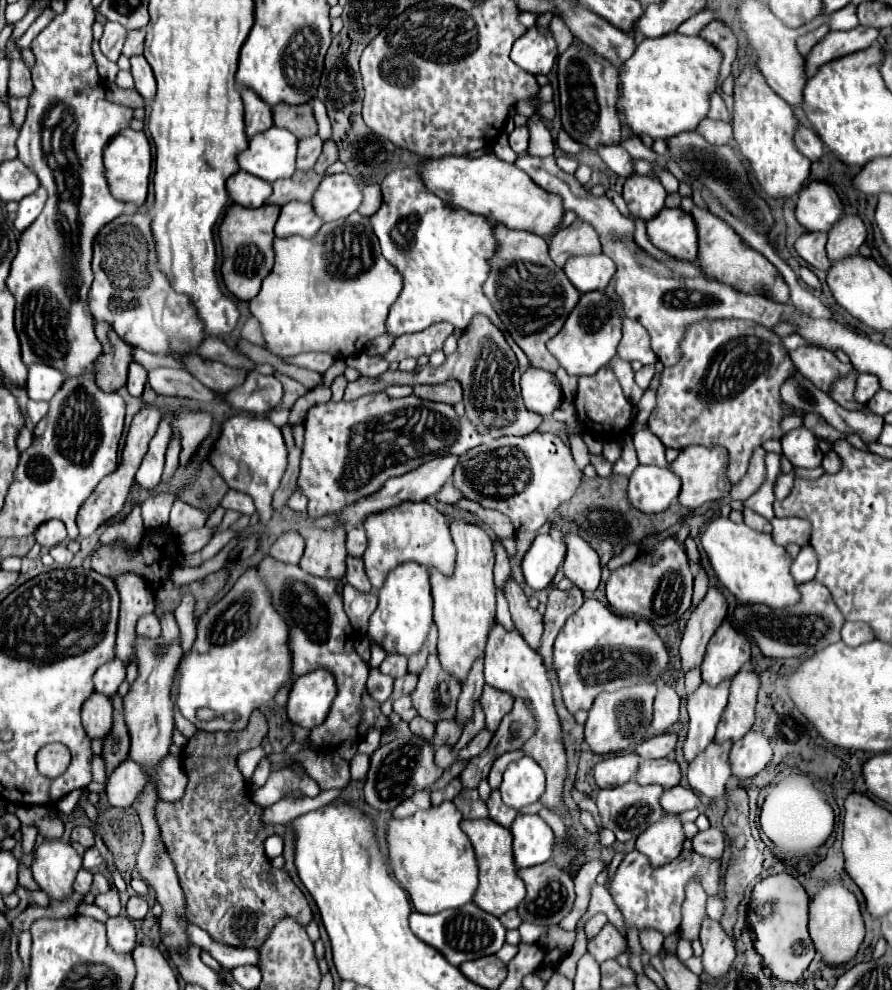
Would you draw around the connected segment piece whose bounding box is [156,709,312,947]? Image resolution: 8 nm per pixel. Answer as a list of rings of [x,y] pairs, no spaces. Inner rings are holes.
[[[258,709],[252,713],[248,727],[242,731],[196,731],[182,749],[182,767],[188,775],[188,787],[182,799],[176,803],[156,803],[156,819],[162,831],[162,839],[168,847],[168,855],[176,867],[176,875],[186,897],[184,907],[188,907],[188,921],[206,929],[212,939],[234,947],[260,947],[276,921],[280,921],[284,915],[296,917],[302,925],[308,925],[312,919],[312,911],[304,893],[296,887],[284,869],[270,865],[270,859],[264,851],[266,837],[274,833],[286,833],[286,825],[264,823],[264,807],[256,805],[252,797],[244,797],[250,795],[250,789],[238,769],[238,755],[252,749],[252,733],[268,733],[266,717]]]

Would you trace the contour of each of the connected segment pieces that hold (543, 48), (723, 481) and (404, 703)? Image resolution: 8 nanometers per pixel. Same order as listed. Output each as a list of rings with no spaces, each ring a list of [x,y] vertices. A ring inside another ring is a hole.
[[[528,29],[512,47],[510,59],[532,75],[548,75],[556,61],[556,43],[548,29]]]
[[[686,447],[680,451],[676,461],[670,463],[670,471],[674,471],[682,479],[682,489],[678,495],[678,501],[686,509],[698,509],[704,503],[724,499],[730,493],[730,483],[726,477],[726,467],[728,467],[728,451],[724,447]]]
[[[402,695],[400,699],[394,701],[394,711],[402,715],[404,721],[410,721],[412,717],[416,717],[416,709],[412,707],[412,697],[410,695]]]

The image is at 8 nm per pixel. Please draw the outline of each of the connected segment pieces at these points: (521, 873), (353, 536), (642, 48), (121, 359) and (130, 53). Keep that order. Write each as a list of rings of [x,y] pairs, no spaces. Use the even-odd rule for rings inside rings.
[[[546,861],[528,869],[518,869],[518,877],[526,883],[526,897],[516,909],[522,921],[536,925],[558,925],[574,905],[574,883],[568,871],[560,871],[556,863]]]
[[[352,527],[352,531],[346,533],[346,551],[352,557],[362,557],[366,551],[368,539],[364,527]]]
[[[672,33],[656,39],[642,39],[636,47],[636,53],[622,67],[620,73],[622,95],[618,99],[618,111],[636,135],[648,133],[652,139],[668,139],[684,131],[694,131],[698,123],[708,115],[710,95],[716,93],[718,87],[720,63],[722,63],[720,51],[716,51],[712,43],[700,37],[686,37],[680,33]]]
[[[96,323],[96,337],[104,347],[104,355],[96,361],[96,383],[102,391],[108,391],[108,383],[126,383],[128,365],[132,361],[132,347],[122,341],[108,323]]]
[[[138,29],[138,31],[130,31],[128,33],[128,39],[124,43],[124,55],[126,57],[134,57],[134,55],[142,55],[144,51],[144,37],[146,37],[146,31],[144,29]]]

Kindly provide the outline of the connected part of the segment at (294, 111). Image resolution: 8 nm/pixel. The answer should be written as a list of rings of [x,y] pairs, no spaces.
[[[278,103],[272,107],[274,125],[292,131],[298,139],[316,135],[316,119],[312,115],[312,109],[308,103],[302,103],[300,107],[288,107],[288,103]]]

